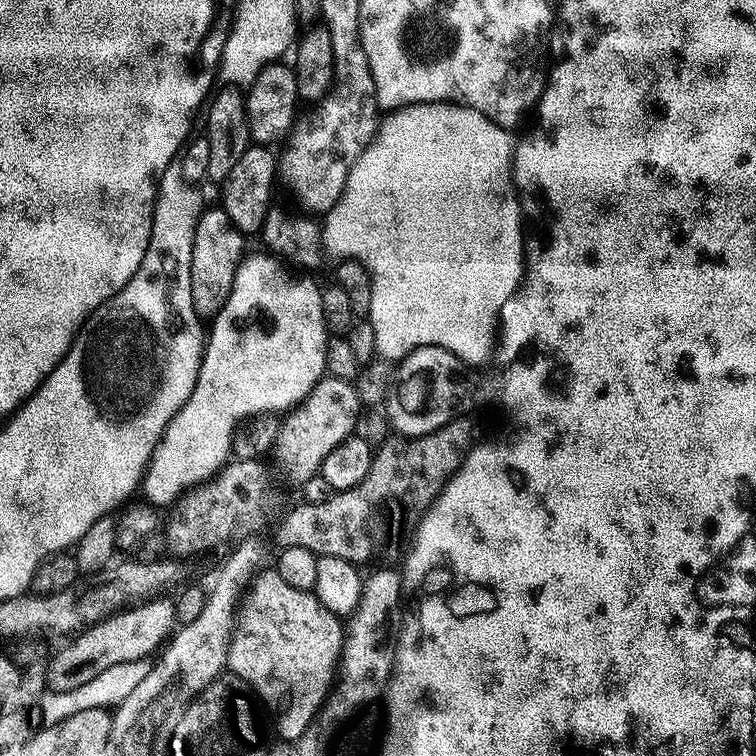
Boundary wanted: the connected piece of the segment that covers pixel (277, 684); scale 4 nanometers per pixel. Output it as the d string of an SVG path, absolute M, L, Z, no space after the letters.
M274 570L257 571L248 584L246 591L241 595L238 607L236 609L236 618L232 626L232 637L228 642L228 663L226 665L227 671L233 676L242 678L256 693L261 705L265 709L268 708L276 715L276 728L280 731L280 740L284 742L291 742L301 739L309 731L308 728L317 719L318 713L324 706L324 701L328 698L328 693L332 691L334 683L334 673L338 668L338 661L340 659L340 651L344 645L344 629L345 625L342 623L341 617L335 616L330 610L326 610L320 604L319 598L316 596L315 591L303 592L302 590L294 590L294 586L288 585L283 580L282 574L278 574Z

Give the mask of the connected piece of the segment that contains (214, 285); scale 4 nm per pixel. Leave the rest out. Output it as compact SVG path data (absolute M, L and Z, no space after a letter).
M209 207L200 216L198 226L194 230L194 254L190 262L190 298L201 321L211 321L226 306L226 298L230 298L230 290L234 286L236 265L244 259L245 233L239 232L230 222L223 207Z

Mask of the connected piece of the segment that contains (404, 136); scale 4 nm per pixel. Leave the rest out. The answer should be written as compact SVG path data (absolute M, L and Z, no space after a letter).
M411 104L389 111L385 116L388 117L379 121L376 137L364 147L364 153L354 162L338 202L334 202L329 212L323 213L319 243L324 244L330 255L337 256L337 261L356 260L372 277L370 308L366 320L374 328L374 346L379 359L399 362L419 347L438 346L456 355L464 366L483 365L485 360L478 358L478 352L484 352L489 357L493 355L494 345L498 340L498 321L502 306L506 306L524 278L526 217L522 211L516 182L512 179L513 133L486 118L486 114L464 104Z

